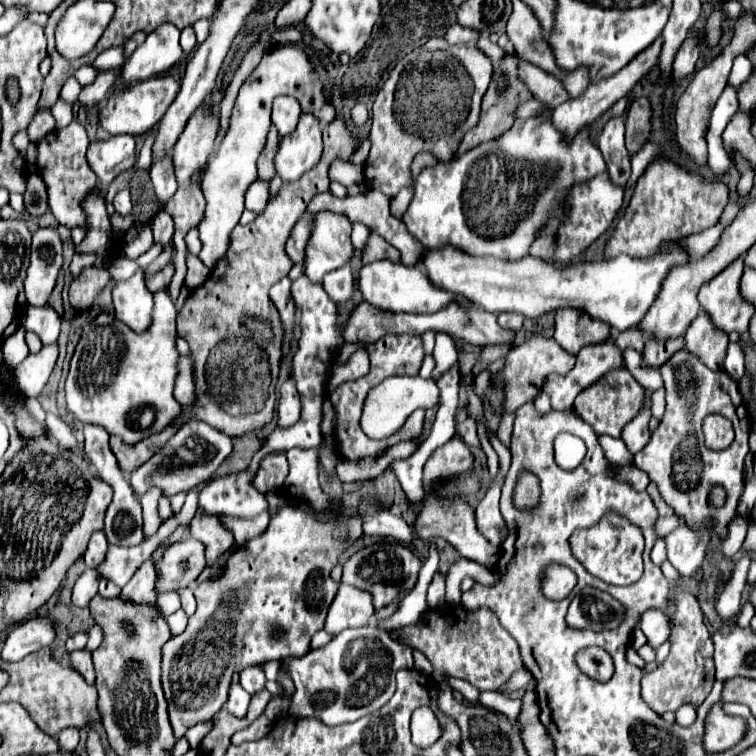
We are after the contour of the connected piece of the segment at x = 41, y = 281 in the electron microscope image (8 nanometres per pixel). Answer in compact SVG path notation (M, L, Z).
M40 229L32 237L30 245L30 267L24 281L28 305L46 305L58 271L62 267L62 241L56 231Z

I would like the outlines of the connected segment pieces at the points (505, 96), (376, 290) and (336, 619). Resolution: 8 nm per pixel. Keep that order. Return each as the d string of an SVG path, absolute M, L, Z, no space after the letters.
M508 51L508 53L504 55L504 59L500 61L500 65L494 69L490 87L488 87L488 91L486 91L486 95L484 95L484 99L482 99L480 121L478 121L476 127L472 127L472 129L464 135L464 139L462 139L462 143L460 143L460 149L458 149L458 155L466 153L468 149L472 149L472 147L476 147L476 145L480 145L480 143L484 143L484 141L490 141L490 139L500 137L502 133L506 133L506 129L510 129L510 125L514 123L516 105L522 103L522 101L526 101L526 99L532 99L532 93L528 91L528 87L526 87L526 85L520 81L520 77L516 75L518 63L520 63L520 59L518 59L512 51Z
M376 261L376 263L362 267L360 279L358 279L358 289L362 291L364 299L370 305L376 305L378 309L394 311L394 313L428 315L428 313L436 313L438 309L444 309L450 303L458 303L466 311L470 311L474 307L474 303L468 301L466 297L432 285L430 279L426 277L426 273L422 271L422 267L406 267L402 263L392 263L392 261Z
M342 583L330 605L324 629L330 635L338 635L342 629L368 625L372 615L374 615L372 595Z

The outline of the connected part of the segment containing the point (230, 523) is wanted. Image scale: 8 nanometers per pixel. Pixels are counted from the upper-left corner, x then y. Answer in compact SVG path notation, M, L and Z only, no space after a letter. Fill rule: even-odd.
M264 511L260 513L258 517L252 517L252 519L238 519L238 517L226 517L226 515L220 515L220 521L234 533L236 537L236 543L238 545L244 545L246 541L262 535L270 523L270 515Z

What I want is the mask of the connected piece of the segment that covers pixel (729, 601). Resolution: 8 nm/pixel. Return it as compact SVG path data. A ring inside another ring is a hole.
M744 553L744 557L736 563L736 569L734 569L730 585L724 589L724 593L718 599L718 613L722 615L724 621L730 621L740 609L740 593L742 593L742 589L746 585L750 563L752 563L750 555Z

